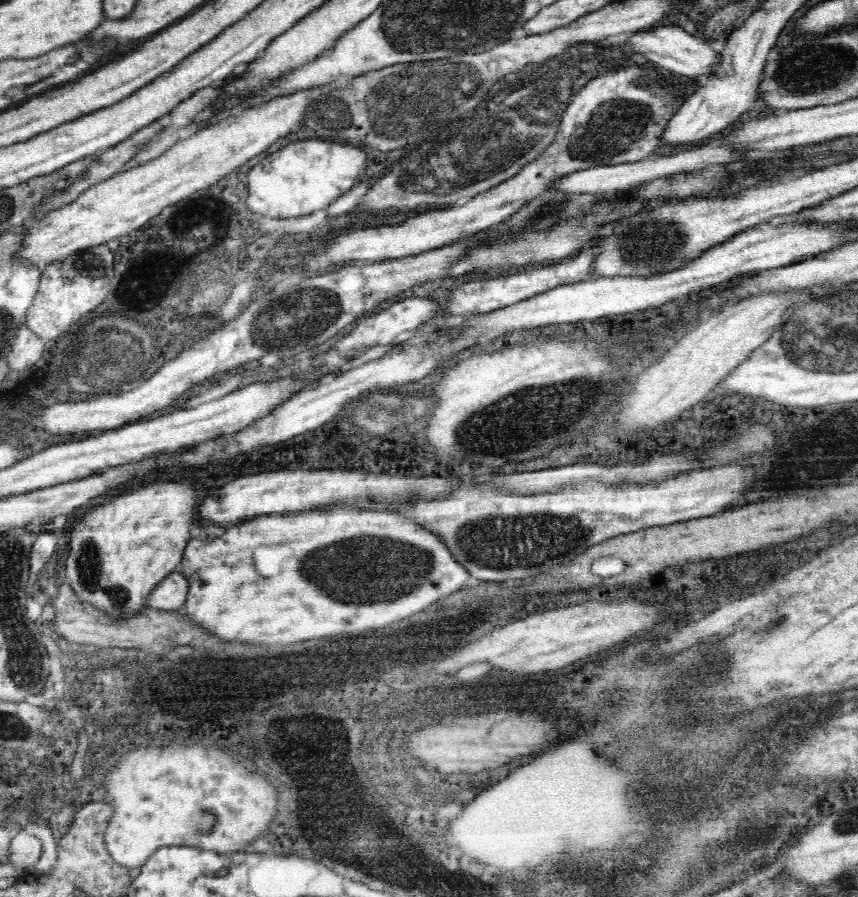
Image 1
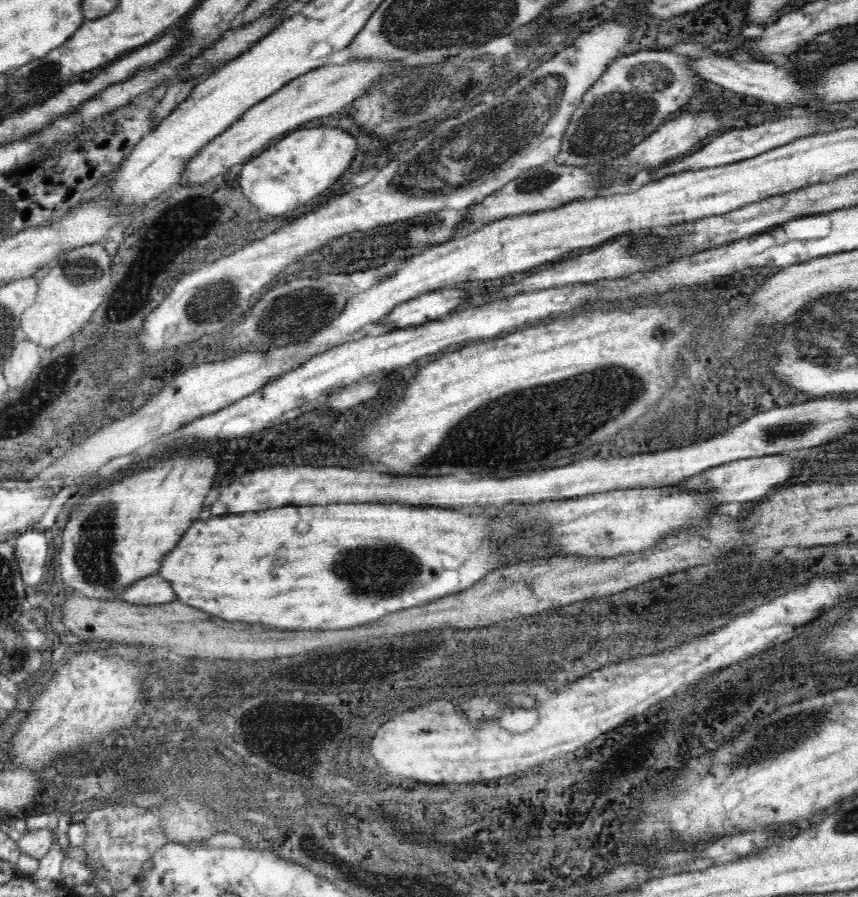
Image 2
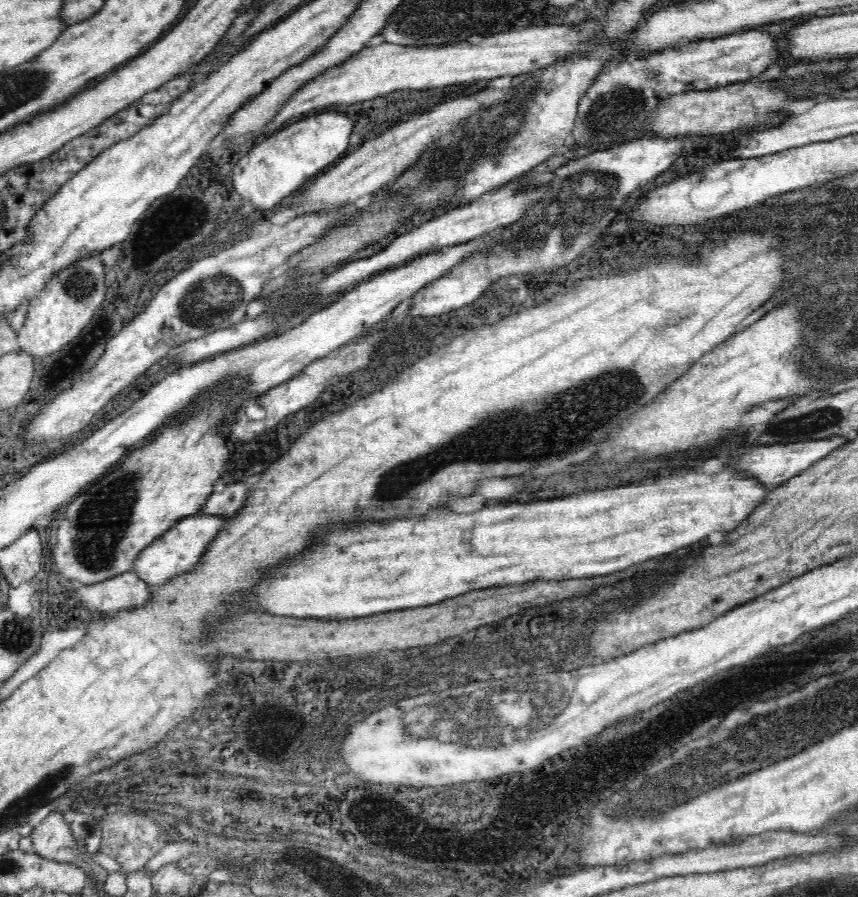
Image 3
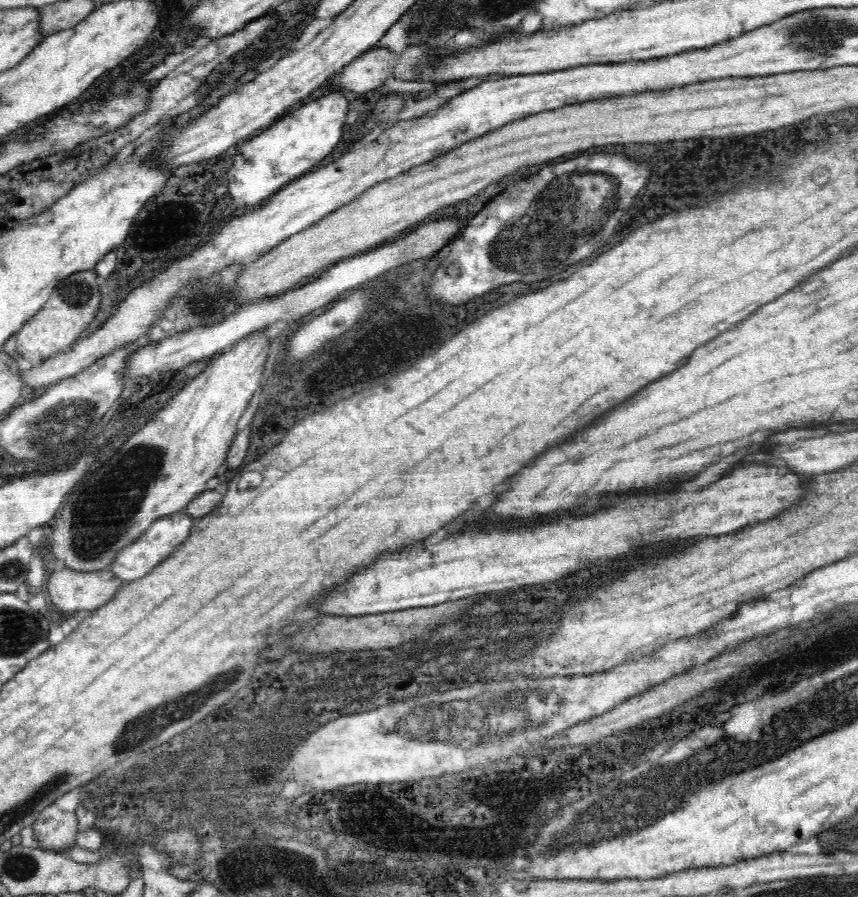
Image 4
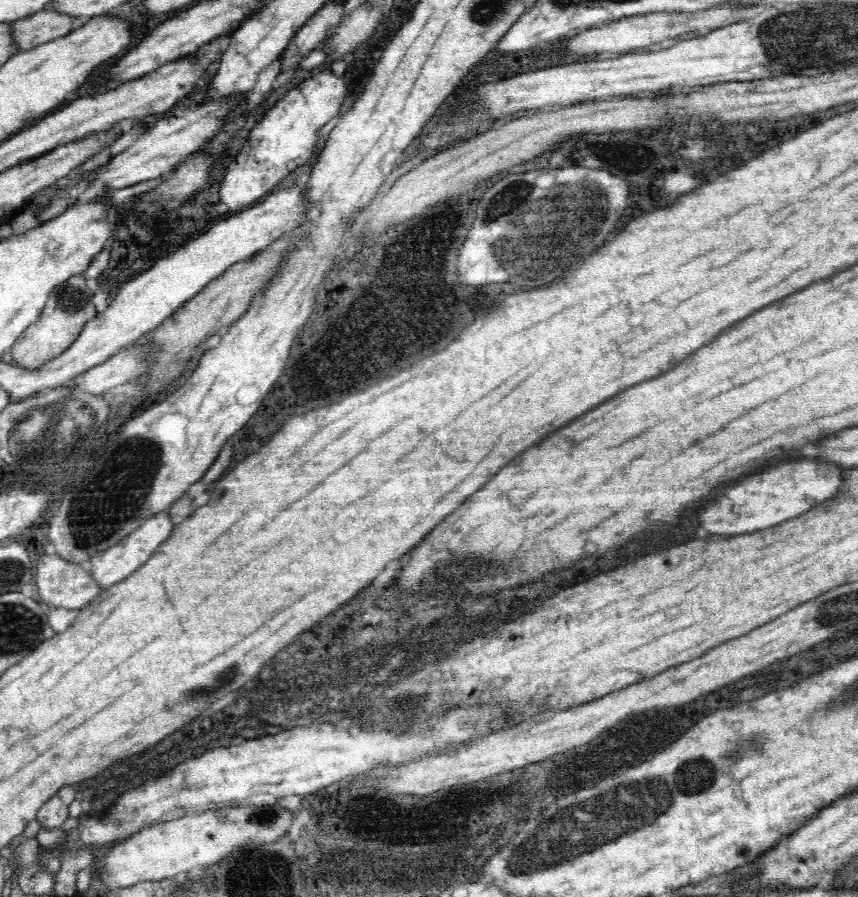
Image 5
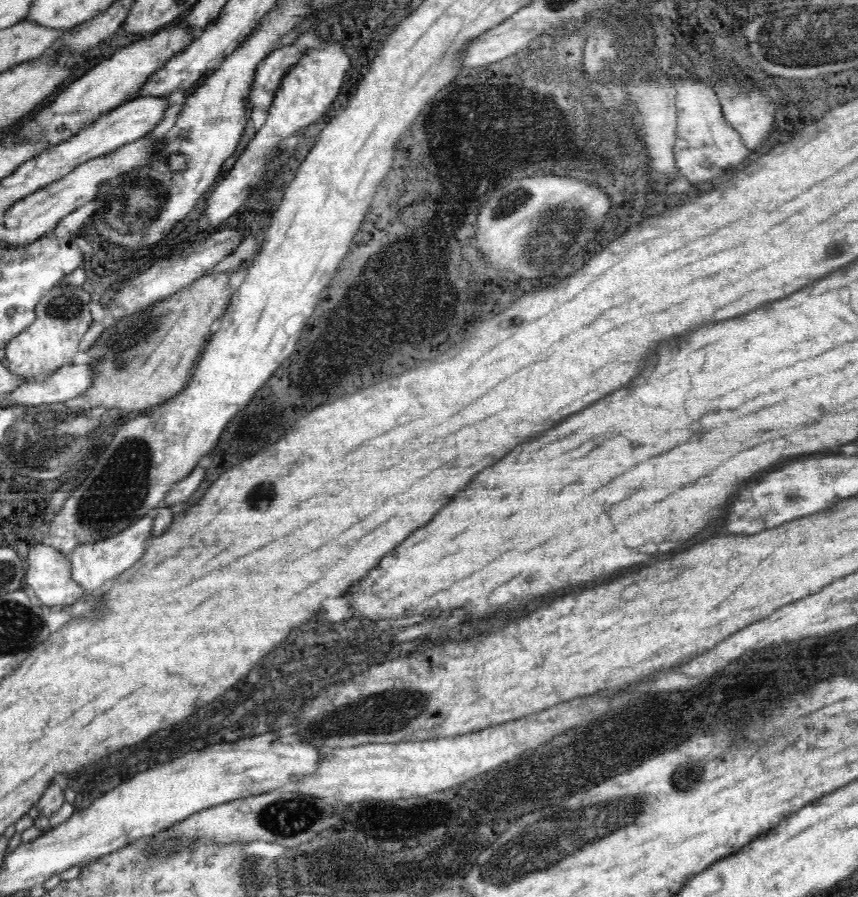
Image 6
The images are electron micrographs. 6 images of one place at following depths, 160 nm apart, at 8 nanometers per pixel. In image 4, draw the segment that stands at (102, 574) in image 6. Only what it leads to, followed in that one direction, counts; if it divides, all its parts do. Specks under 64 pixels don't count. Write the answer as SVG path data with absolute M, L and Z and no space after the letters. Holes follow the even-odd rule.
M177 512L157 518L134 542L126 548L119 550L110 564L109 570L120 579L120 581L136 581L148 574L158 563L164 562L170 553L184 542L192 528L192 518L186 512ZM170 518L170 520L168 520Z

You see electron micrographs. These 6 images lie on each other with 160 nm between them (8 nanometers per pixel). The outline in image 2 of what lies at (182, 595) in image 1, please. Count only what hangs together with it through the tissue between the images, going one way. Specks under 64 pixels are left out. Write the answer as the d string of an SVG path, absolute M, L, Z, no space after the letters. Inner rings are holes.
M158 573L141 578L121 592L119 598L130 604L161 605L177 600L176 593Z

